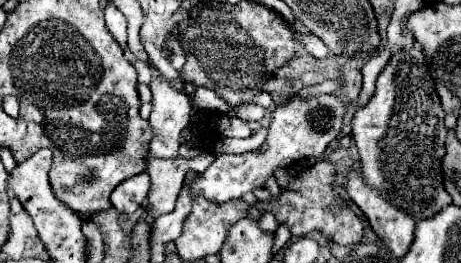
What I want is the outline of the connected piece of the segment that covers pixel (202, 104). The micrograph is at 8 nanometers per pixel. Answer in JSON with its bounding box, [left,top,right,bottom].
[190,87,230,113]

